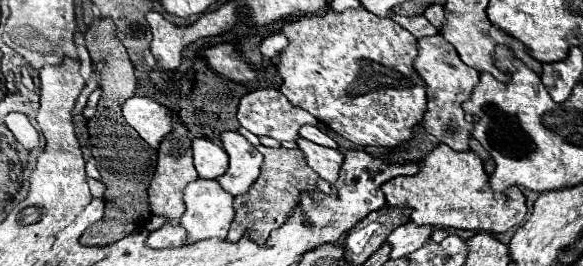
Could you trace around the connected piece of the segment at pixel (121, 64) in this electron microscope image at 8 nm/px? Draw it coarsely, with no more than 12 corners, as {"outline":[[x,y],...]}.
{"outline":[[99,17],[85,45],[101,75],[87,121],[105,215],[81,245],[111,245],[151,217],[157,163],[121,105],[135,67]]}

